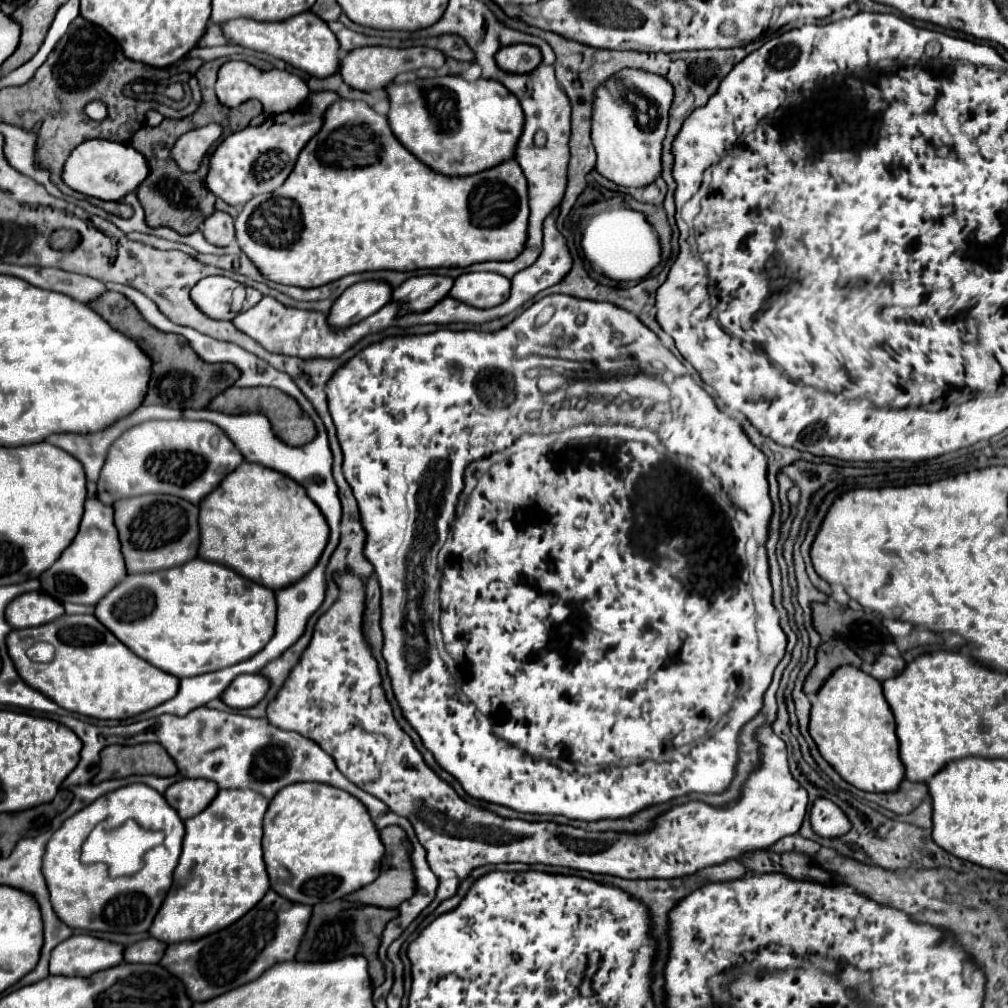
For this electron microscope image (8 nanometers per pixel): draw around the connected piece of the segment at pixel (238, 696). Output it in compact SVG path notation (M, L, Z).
M242 674L224 690L222 700L230 708L250 708L266 698L266 688L270 688L270 680L266 680L266 676Z

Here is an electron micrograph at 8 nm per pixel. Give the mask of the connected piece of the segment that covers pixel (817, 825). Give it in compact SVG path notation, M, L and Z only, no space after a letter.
M818 798L812 804L810 824L812 824L812 830L822 838L840 838L852 828L842 808L827 798Z

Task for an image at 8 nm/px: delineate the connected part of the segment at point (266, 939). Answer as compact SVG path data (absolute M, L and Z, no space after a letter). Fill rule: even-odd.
M268 890L264 900L260 900L236 924L198 940L168 946L160 964L184 982L192 1002L216 998L236 986L256 980L266 968L274 966L276 962L294 960L298 944L306 932L310 912L312 906L294 904L278 896L274 890Z

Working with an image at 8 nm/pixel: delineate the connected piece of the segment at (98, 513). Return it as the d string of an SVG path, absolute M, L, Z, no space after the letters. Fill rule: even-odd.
M88 498L74 542L62 552L50 570L40 574L42 590L58 602L98 604L98 600L102 600L102 596L106 596L106 592L110 592L110 588L124 578L126 562L122 560L118 530L114 528L114 510L112 506L102 504L98 498Z

